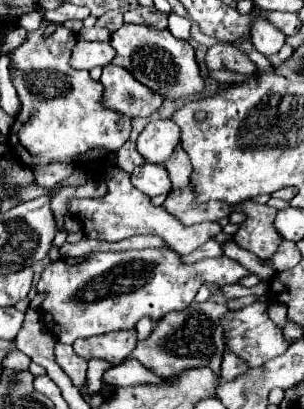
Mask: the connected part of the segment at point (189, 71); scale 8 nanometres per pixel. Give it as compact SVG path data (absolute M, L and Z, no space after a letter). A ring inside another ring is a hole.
M125 23L111 33L109 43L117 51L113 65L125 67L129 73L133 73L133 77L137 77L137 81L149 85L149 89L161 93L165 99L197 95L203 89L203 77L199 75L195 49L189 45L189 41L175 39L167 29Z

